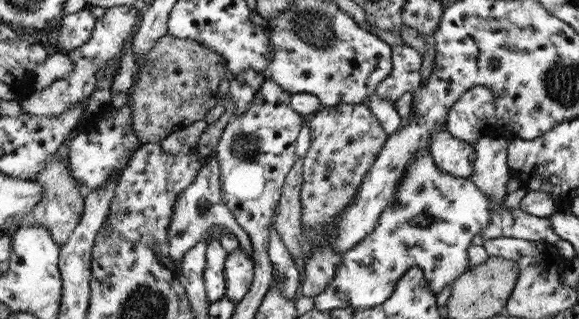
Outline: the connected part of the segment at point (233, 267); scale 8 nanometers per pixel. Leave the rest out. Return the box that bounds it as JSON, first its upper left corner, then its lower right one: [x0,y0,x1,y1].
[226,248,254,303]

